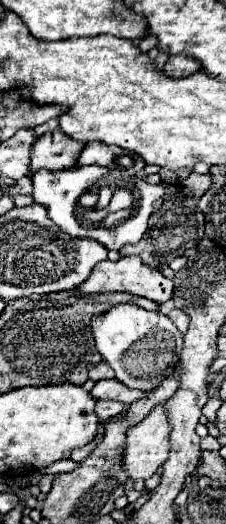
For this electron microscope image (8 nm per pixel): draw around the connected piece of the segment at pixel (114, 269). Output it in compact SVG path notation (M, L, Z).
M125 256L117 262L111 262L111 260L103 260L99 262L93 272L89 274L89 278L77 286L79 292L87 292L87 294L97 294L97 292L129 292L129 294L137 294L137 296L143 296L143 298L149 298L153 302L167 302L173 294L173 280L169 278L163 278L161 272L145 266L141 262L139 256Z

